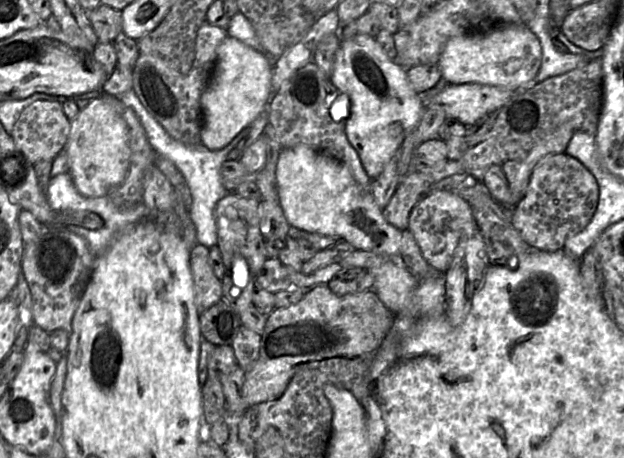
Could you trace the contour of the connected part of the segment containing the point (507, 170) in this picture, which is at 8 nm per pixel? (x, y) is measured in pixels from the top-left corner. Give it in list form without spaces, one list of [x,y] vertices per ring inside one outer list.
[[[597,58],[583,67],[576,68],[562,75],[550,77],[539,83],[534,83],[516,94],[497,113],[488,116],[491,117],[491,129],[486,139],[469,148],[459,160],[448,160],[433,171],[444,170],[444,173],[470,175],[482,180],[485,172],[492,165],[498,165],[508,179],[517,201],[525,194],[532,172],[541,159],[548,155],[565,154],[571,137],[577,131],[596,135],[602,104],[603,69],[601,58]]]

